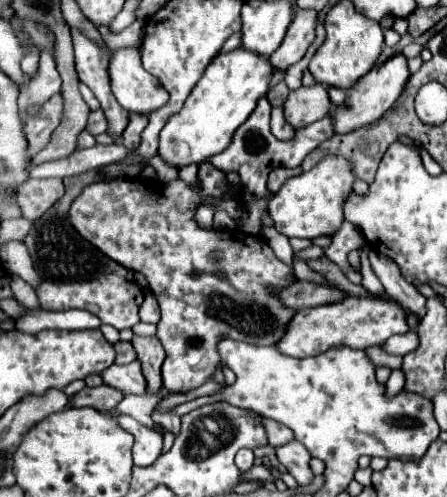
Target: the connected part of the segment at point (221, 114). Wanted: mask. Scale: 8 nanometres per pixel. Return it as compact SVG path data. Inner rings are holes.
M244 47L216 55L192 89L182 111L172 115L172 119L168 119L168 123L160 131L158 155L166 163L182 167L190 163L200 165L208 157L224 151L230 145L234 131L248 119L258 99L266 95L272 75L274 67L270 59Z

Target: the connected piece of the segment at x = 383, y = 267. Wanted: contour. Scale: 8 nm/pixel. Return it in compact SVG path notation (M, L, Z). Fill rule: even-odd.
M370 249L370 263L372 263L376 277L382 281L384 291L392 299L396 299L402 307L408 307L408 311L412 311L418 319L422 319L426 313L426 297L418 293L414 285L404 279L398 265L390 257L376 253L372 249Z

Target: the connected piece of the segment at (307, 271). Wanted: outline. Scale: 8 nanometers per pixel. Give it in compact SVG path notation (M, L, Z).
M292 259L292 265L294 265L294 271L296 271L296 277L298 279L316 279L316 281L320 281L322 279L322 275L318 275L318 273L314 273L310 267L308 267L308 263L306 263L306 259Z

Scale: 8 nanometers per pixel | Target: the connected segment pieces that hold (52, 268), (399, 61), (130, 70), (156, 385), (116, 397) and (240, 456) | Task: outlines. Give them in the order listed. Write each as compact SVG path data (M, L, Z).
M86 171L82 175L74 175L74 177L64 177L64 187L66 193L62 199L58 199L40 219L34 221L32 229L28 231L28 235L24 237L24 245L30 251L30 257L34 261L34 269L36 273L44 279L44 281L86 281L92 279L98 273L114 273L124 277L128 273L126 267L120 267L116 261L108 259L104 253L100 253L96 247L92 247L86 239L80 237L80 233L66 221L68 219L68 209L74 201L74 197L88 185L88 183L96 183L96 171Z
M402 53L390 57L382 65L376 65L368 75L364 75L364 79L360 79L360 83L356 83L356 87L352 87L352 91L346 91L346 101L334 109L332 115L336 119L336 131L348 133L380 119L400 97L408 77L410 77L410 71L408 71L406 57Z
M126 47L126 49L116 49L112 51L110 65L108 65L108 75L110 75L110 87L116 97L116 101L128 111L128 113L140 113L148 115L168 101L168 91L142 67L140 59L140 49L138 47Z
M134 337L132 345L138 353L138 361L142 363L142 373L148 383L148 393L158 393L162 387L160 367L164 363L164 349L156 337Z
M100 385L94 389L84 387L80 393L72 397L72 407L92 407L98 411L110 411L122 401L122 397L124 397L122 391L116 391L108 385Z
M240 449L236 453L236 467L240 471L248 471L254 465L254 453L250 449Z

